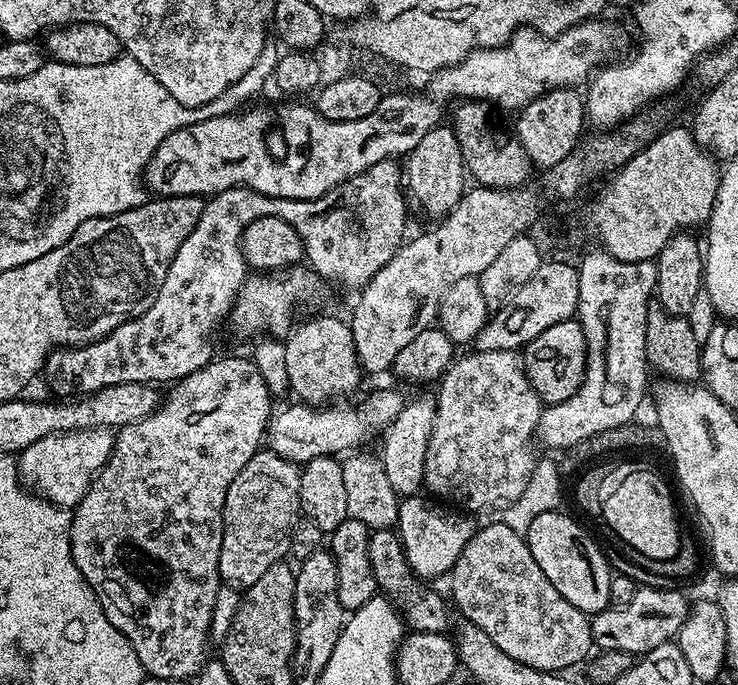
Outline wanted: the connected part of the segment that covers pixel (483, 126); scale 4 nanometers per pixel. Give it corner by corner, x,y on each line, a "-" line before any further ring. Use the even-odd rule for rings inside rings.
468,100
461,103
456,112
456,137
459,148
462,150
465,171
475,180
477,185
486,188
507,188
509,190
520,186
530,169
530,162
524,152
524,148
517,139
510,142
498,142
490,130
491,105
486,101

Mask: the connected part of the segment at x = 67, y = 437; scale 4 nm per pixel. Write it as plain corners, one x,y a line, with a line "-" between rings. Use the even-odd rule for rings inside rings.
89,428
86,432
56,432
52,436
38,438
38,442
26,446
19,453
19,479
23,487
31,490
39,499
65,510
75,509
92,485
96,473
108,460
113,439
113,433
107,428

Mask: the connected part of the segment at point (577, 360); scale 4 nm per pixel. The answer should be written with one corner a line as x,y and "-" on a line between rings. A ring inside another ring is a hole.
579,319
558,322
550,330
542,330
522,349
522,367
529,384
545,405
556,404
581,389
588,359
588,344

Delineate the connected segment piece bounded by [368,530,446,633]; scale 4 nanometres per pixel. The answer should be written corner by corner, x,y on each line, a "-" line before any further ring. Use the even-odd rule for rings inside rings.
392,530
373,531
368,537
368,554
370,556
370,570
376,579
377,589
396,609
402,617
403,623
409,629
418,632
443,633
445,631
446,612
442,600
434,589
424,585
427,583
423,579
415,578
415,581
412,578
412,576
414,577
414,570
408,565
408,555
404,552
404,546
399,535

